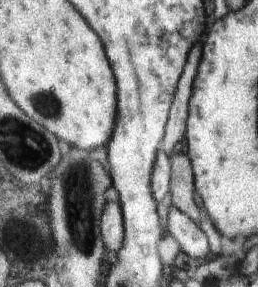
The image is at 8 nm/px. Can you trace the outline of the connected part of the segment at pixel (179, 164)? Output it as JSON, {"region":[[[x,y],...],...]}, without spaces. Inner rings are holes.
{"region":[[[186,151],[178,154],[170,154],[172,161],[172,198],[173,204],[180,210],[183,210],[195,220],[198,224],[204,220],[202,210],[196,202],[196,180],[194,180],[194,168],[192,160]]]}

